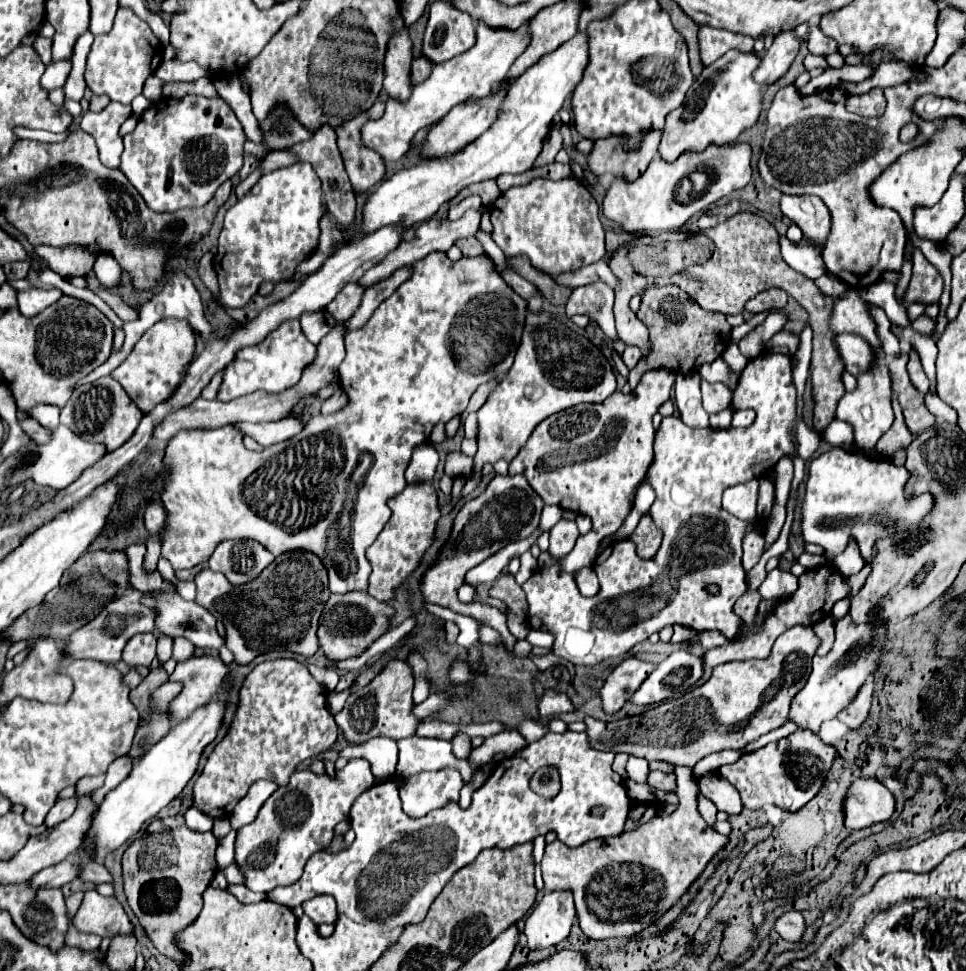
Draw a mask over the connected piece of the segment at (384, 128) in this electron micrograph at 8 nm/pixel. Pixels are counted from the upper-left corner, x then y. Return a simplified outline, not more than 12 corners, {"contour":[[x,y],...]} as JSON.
{"contour":[[477,20],[477,42],[437,64],[405,104],[365,124],[383,160],[407,154],[419,128],[485,96],[531,42]]}

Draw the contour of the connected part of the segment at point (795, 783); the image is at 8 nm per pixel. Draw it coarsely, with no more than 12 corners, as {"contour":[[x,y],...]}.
{"contour":[[797,730],[717,774],[743,806],[795,812],[837,750]]}

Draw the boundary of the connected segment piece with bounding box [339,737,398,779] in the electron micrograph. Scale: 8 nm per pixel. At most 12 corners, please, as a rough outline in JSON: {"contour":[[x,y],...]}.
{"contour":[[375,737],[349,744],[339,756],[365,758],[379,779],[395,775],[395,740]]}

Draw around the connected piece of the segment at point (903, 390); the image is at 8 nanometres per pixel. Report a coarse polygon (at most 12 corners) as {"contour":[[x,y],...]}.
{"contour":[[908,353],[889,364],[907,428],[913,434],[935,428],[925,394],[913,386]]}

